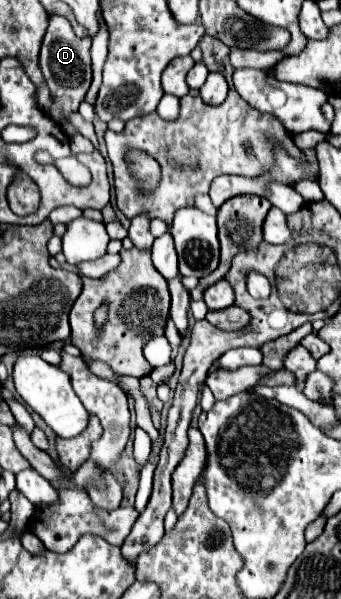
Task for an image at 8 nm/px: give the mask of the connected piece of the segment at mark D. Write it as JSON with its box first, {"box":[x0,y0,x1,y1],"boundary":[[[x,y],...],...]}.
{"box":[40,16,92,124],"boundary":[[[50,16],[50,26],[46,30],[46,36],[42,40],[42,52],[40,52],[40,68],[46,78],[46,84],[50,88],[52,106],[48,110],[48,116],[62,124],[62,116],[76,112],[86,90],[92,82],[92,62],[90,62],[90,38],[78,38],[72,32],[72,26],[62,16]]]}

